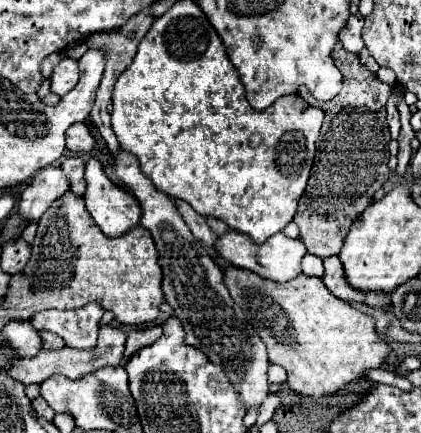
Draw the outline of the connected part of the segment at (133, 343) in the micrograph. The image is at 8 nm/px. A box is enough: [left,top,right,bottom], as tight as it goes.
[124,325,162,361]

